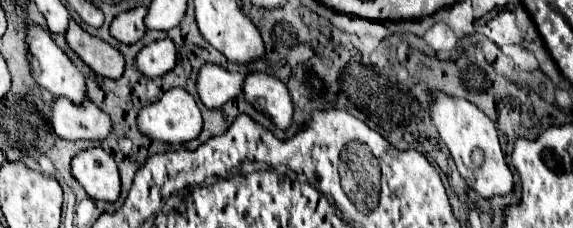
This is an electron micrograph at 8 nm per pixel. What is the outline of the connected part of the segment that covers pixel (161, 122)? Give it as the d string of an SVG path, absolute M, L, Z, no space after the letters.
M170 88L168 92L162 94L160 100L156 100L140 110L138 128L142 134L156 138L160 142L184 144L188 140L198 138L198 134L202 132L202 114L200 114L200 108L190 92L186 92L184 88Z

